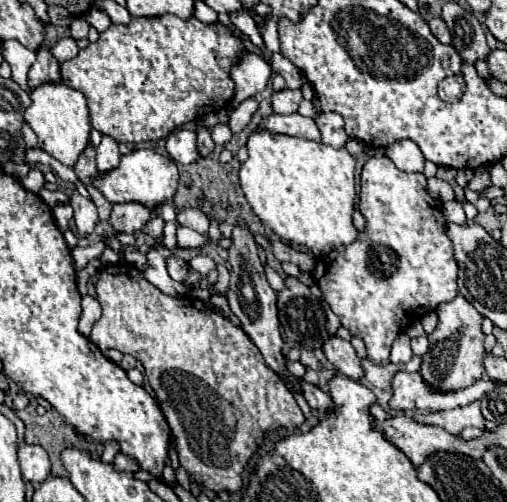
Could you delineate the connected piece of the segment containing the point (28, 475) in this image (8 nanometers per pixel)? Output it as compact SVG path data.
M20 445L18 459L20 459L20 471L22 471L24 481L42 483L50 475L50 459L46 451L42 451L42 447Z

